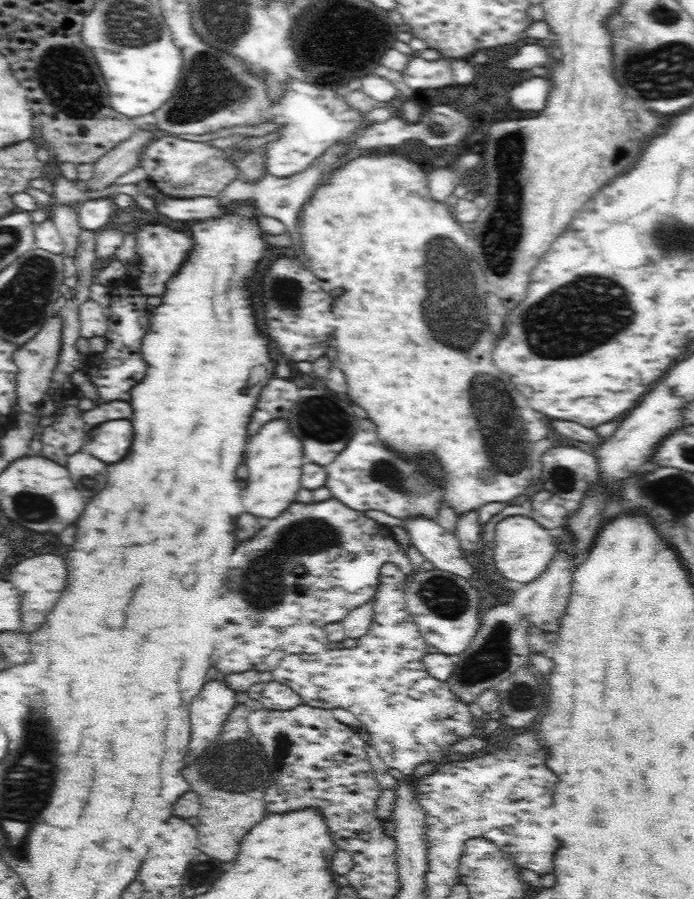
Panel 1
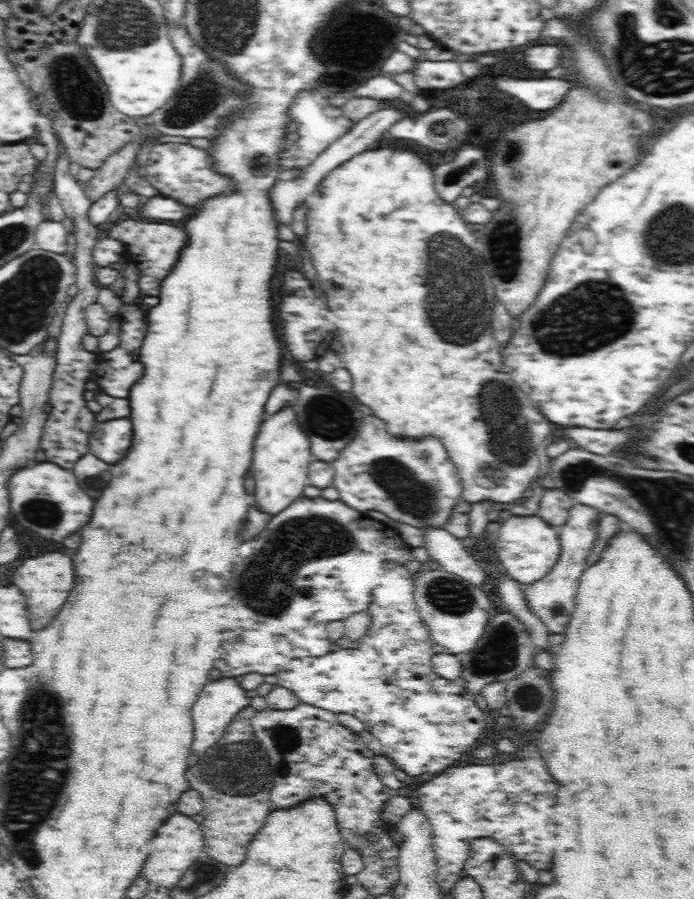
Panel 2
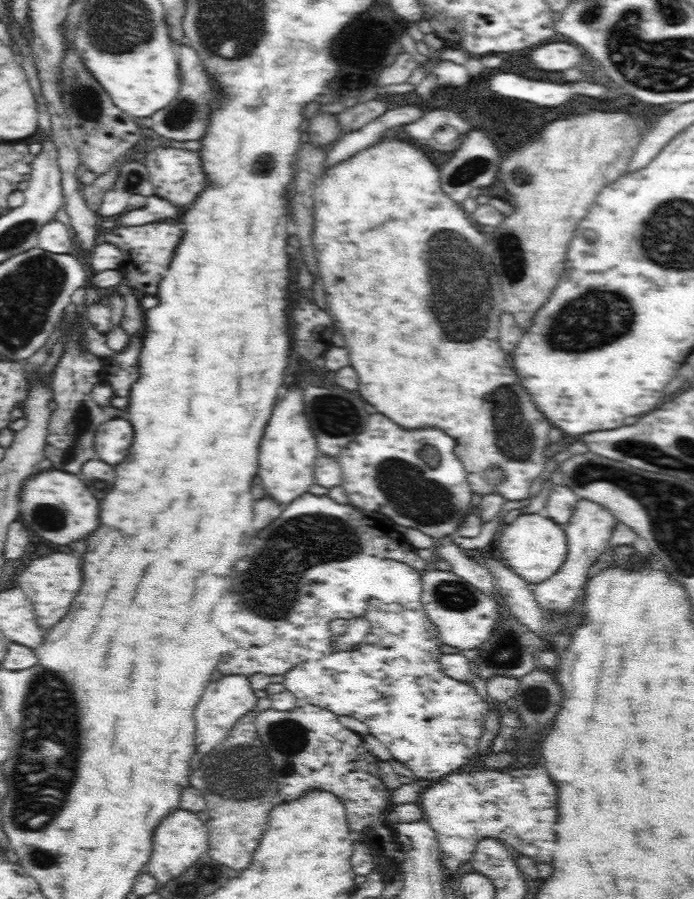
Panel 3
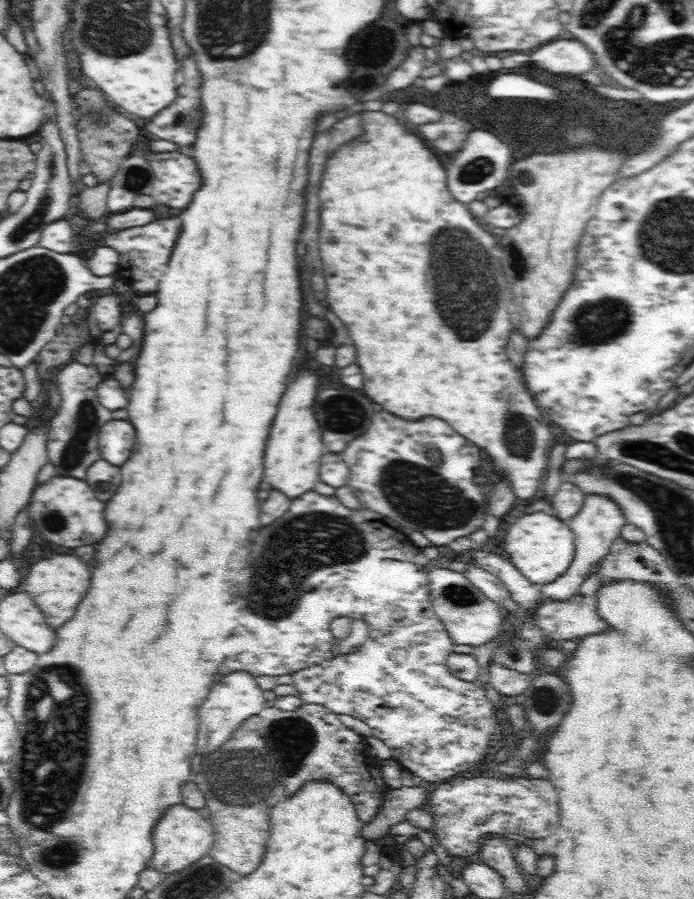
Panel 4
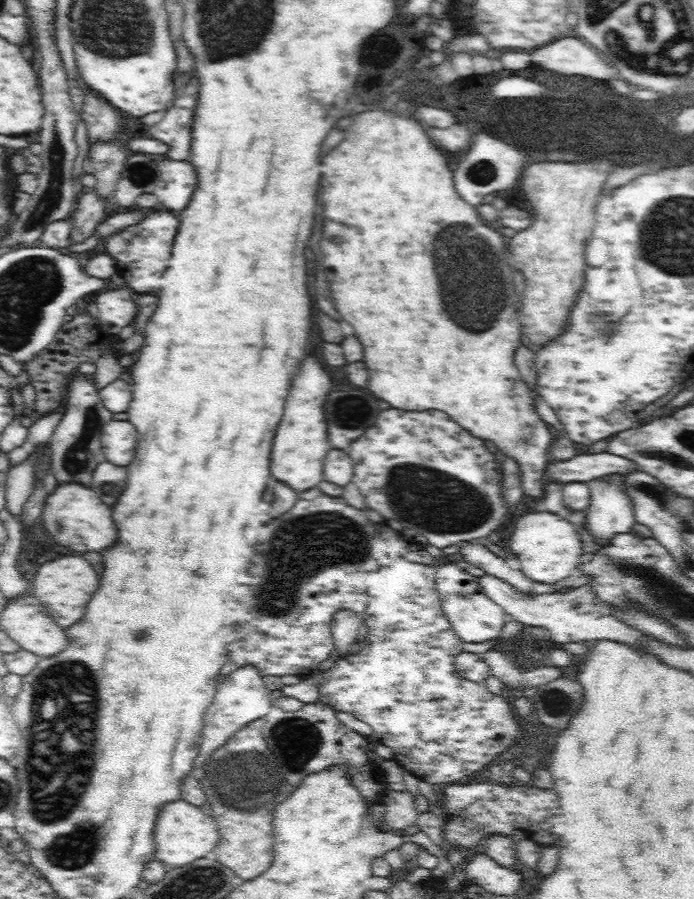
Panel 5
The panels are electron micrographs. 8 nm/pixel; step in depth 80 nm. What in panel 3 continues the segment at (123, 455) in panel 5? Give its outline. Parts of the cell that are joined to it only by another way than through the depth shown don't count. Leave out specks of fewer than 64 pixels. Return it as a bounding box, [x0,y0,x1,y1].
[94,418,132,464]

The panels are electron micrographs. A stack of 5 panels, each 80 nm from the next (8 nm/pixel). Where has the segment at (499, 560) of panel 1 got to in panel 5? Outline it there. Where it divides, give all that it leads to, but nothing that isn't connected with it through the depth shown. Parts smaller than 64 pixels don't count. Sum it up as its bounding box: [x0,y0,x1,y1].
[508,510,584,584]

